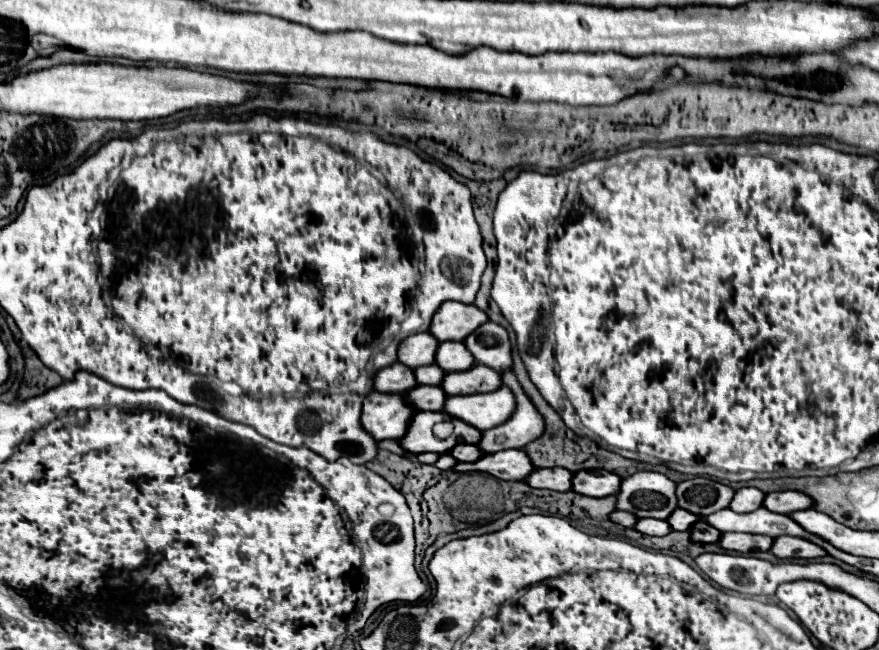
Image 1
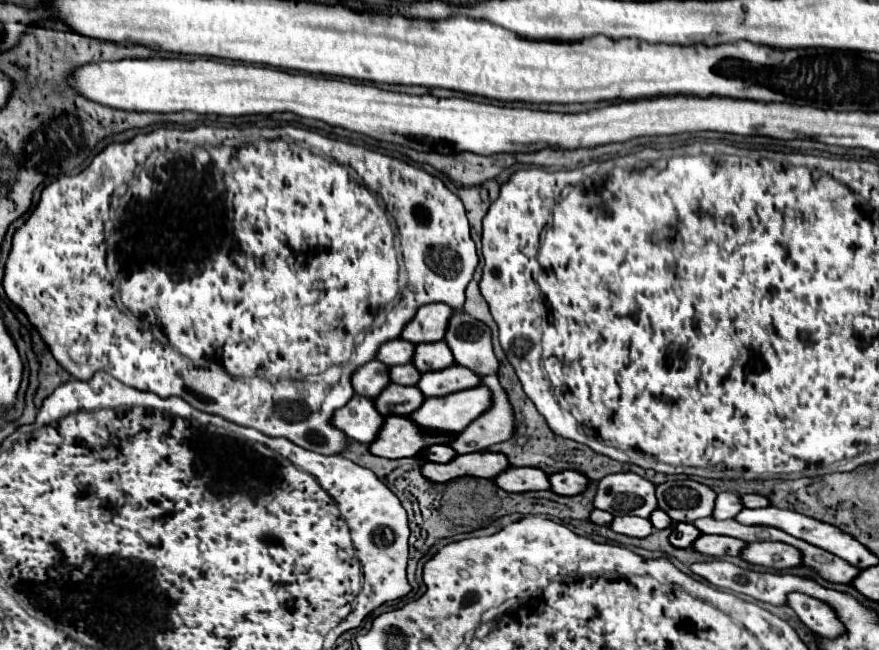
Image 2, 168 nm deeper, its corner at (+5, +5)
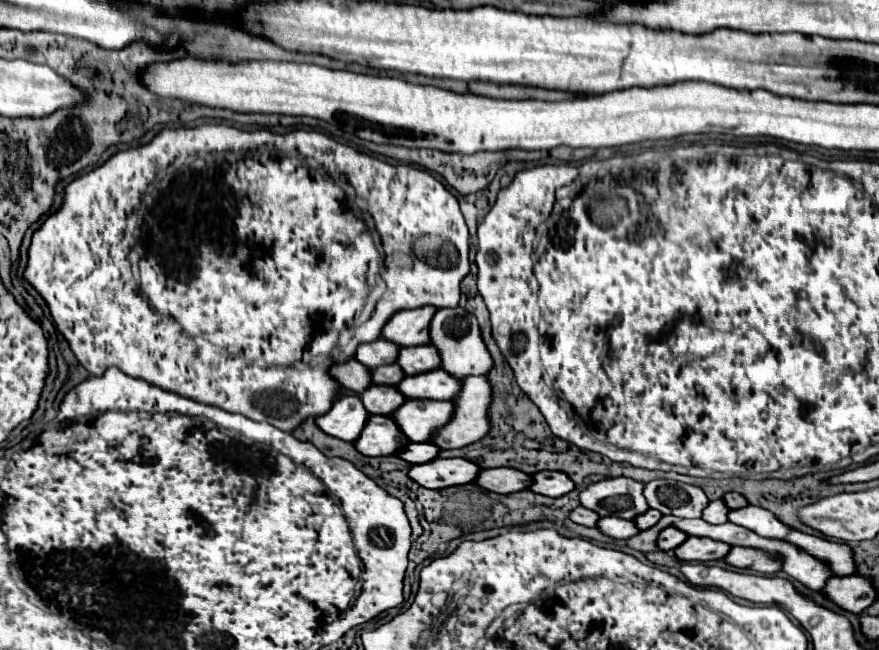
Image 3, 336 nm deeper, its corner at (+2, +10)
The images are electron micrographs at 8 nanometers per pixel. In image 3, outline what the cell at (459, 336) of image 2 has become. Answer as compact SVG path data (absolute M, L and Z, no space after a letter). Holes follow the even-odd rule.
M442 308L434 314L430 322L430 344L440 354L440 368L448 374L454 374L454 378L464 380L466 376L484 376L492 368L492 358L486 352L484 340L480 336L478 320L466 312L464 308Z

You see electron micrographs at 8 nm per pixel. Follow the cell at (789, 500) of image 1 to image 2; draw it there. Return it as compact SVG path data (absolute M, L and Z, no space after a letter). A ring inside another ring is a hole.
M749 493L749 495L743 495L743 505L749 509L757 509L757 507L767 507L771 503L767 503L767 499L763 499L763 495Z

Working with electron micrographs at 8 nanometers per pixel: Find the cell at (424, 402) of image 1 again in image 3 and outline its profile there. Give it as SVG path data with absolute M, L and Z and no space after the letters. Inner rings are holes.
M368 386L362 392L362 404L368 414L382 414L390 416L396 408L404 404L404 396L394 386Z

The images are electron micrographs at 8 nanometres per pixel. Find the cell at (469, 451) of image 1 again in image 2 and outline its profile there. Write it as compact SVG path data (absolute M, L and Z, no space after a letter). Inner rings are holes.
M433 445L433 447L427 447L421 455L433 463L447 463L455 457L455 451L451 451L451 445Z

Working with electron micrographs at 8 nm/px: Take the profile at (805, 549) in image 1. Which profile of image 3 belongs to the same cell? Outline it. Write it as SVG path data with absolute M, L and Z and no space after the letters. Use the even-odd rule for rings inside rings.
M732 546L730 552L724 558L726 564L734 568L750 568L760 574L774 574L782 568L782 562L778 558L772 558L770 554L754 548L742 548L742 546Z

